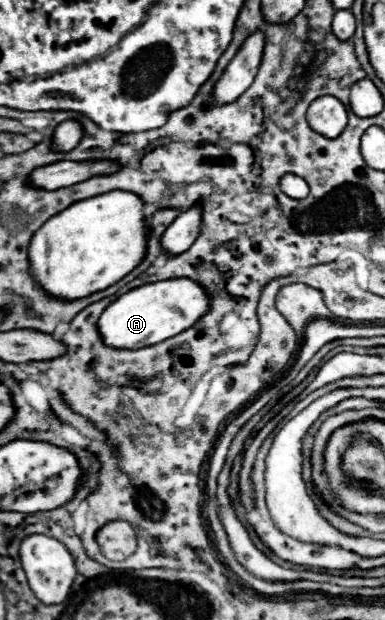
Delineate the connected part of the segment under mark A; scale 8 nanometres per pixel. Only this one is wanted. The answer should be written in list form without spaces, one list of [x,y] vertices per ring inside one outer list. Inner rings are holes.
[[[188,278],[162,280],[162,282],[144,284],[116,298],[100,314],[96,328],[104,346],[118,348],[118,350],[136,350],[136,348],[158,344],[190,328],[200,316],[208,312],[208,306],[210,306],[210,298],[206,296],[200,284]]]

